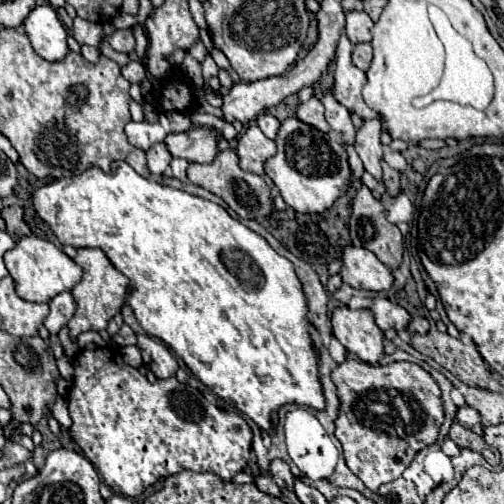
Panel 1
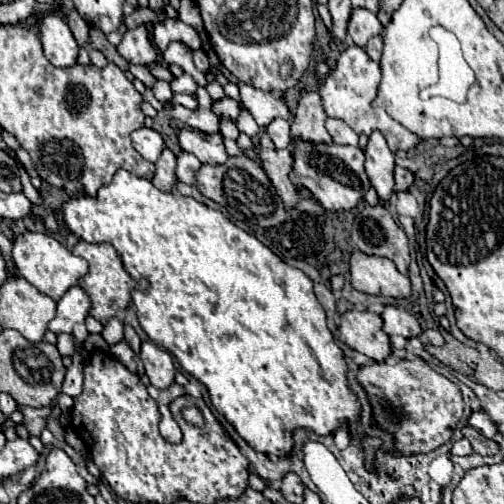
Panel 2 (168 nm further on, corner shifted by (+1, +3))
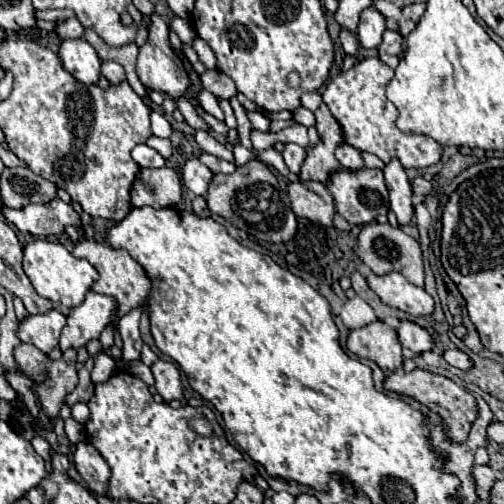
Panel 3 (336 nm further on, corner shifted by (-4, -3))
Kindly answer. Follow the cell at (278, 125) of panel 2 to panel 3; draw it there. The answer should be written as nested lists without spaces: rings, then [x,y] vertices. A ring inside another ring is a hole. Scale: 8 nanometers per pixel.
[[[286,144],[282,156],[284,156],[284,162],[286,162],[288,170],[292,174],[298,174],[300,172],[300,166],[302,166],[302,162],[306,158],[306,150],[302,146],[298,146],[298,144]]]

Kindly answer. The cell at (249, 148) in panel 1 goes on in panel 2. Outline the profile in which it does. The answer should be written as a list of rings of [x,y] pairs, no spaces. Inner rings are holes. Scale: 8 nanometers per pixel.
[[[263,134],[259,140],[259,160],[261,160],[261,166],[267,174],[267,178],[271,180],[271,184],[275,186],[279,198],[283,200],[283,204],[287,208],[295,206],[299,198],[309,196],[303,188],[297,188],[295,184],[291,184],[291,180],[287,176],[291,170],[291,162],[293,162],[289,150],[275,148],[267,134]]]

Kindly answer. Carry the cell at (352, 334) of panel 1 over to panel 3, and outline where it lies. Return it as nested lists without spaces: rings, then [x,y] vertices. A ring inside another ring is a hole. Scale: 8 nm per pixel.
[[[380,320],[364,328],[352,330],[346,346],[358,358],[372,360],[384,370],[392,372],[402,368],[404,356],[402,356],[402,346],[398,342],[398,334],[394,328],[386,326]]]

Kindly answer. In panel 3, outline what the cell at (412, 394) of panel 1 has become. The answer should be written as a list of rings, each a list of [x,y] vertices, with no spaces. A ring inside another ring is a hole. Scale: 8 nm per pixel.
[[[416,368],[414,372],[410,374],[404,374],[404,376],[396,376],[396,374],[390,374],[384,382],[384,386],[388,390],[394,390],[394,392],[400,392],[400,394],[406,394],[406,396],[412,396],[416,398],[418,402],[422,402],[424,406],[428,406],[430,410],[434,410],[448,426],[448,434],[452,440],[466,440],[468,438],[468,432],[470,432],[470,426],[474,424],[476,416],[478,416],[478,404],[476,404],[476,398],[466,392],[464,388],[460,388],[456,382],[452,382],[450,378],[446,376],[438,376],[438,374],[432,374],[432,372],[426,372],[426,370],[420,370]]]

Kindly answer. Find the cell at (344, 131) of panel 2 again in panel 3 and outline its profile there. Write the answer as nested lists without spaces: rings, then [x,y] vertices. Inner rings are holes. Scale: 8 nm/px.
[[[342,144],[342,146],[338,146],[338,150],[336,150],[336,158],[338,158],[342,170],[346,170],[346,172],[356,172],[356,170],[360,170],[360,168],[364,166],[360,152],[358,152],[356,148],[352,148],[350,144]]]

